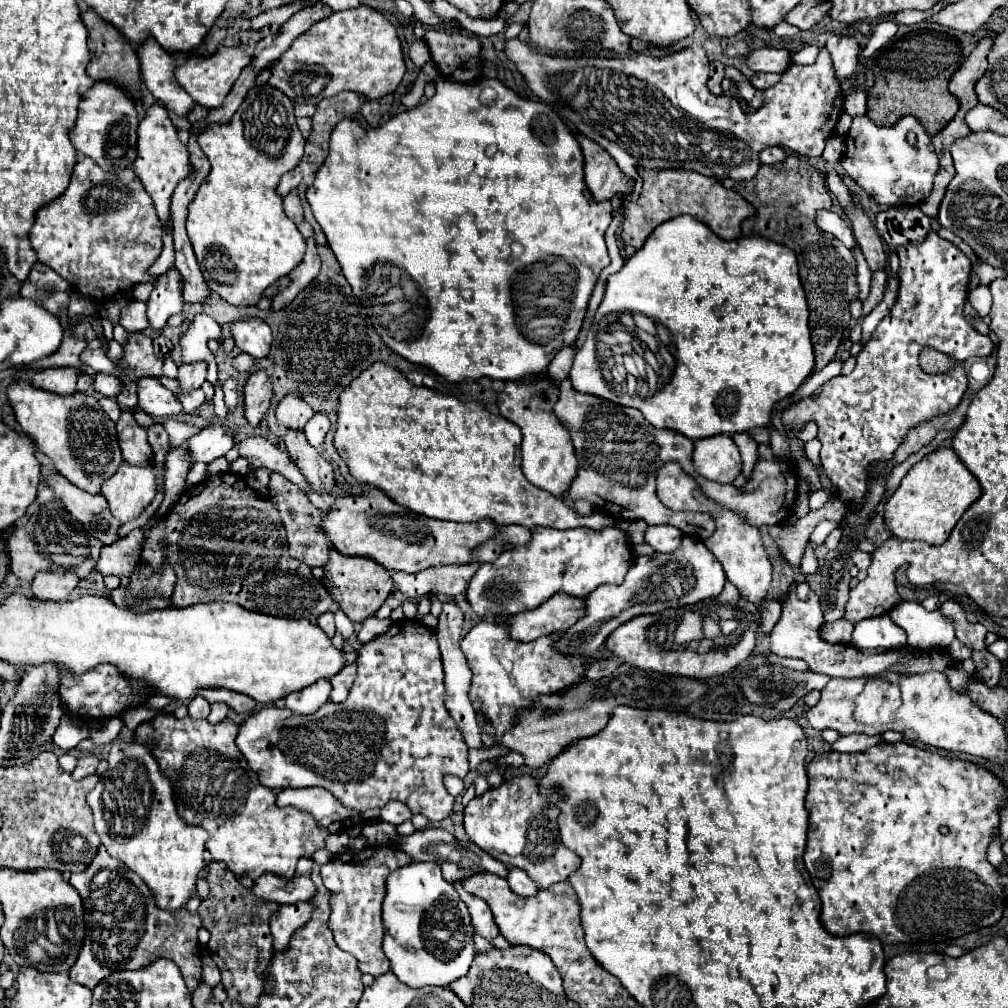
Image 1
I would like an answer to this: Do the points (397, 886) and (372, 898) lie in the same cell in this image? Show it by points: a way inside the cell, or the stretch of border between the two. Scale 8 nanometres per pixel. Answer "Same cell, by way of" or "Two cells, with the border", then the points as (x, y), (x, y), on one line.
Two cells, with the border (387, 958), (383, 950), (383, 936), (385, 935), (383, 900), (386, 898), (387, 878), (396, 869), (409, 865), (411, 860)

